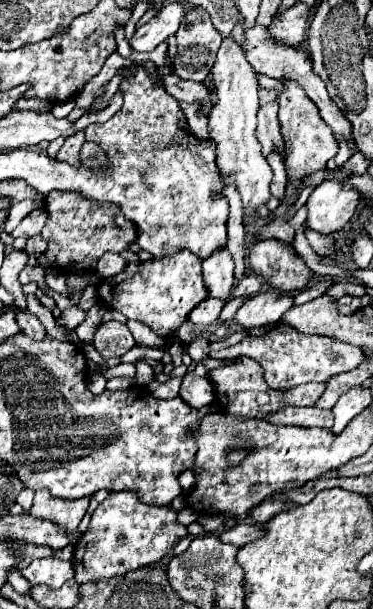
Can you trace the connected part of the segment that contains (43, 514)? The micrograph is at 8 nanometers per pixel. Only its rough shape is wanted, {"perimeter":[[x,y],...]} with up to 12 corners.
{"perimeter":[[38,490],[30,514],[76,530],[90,498],[52,498]]}

